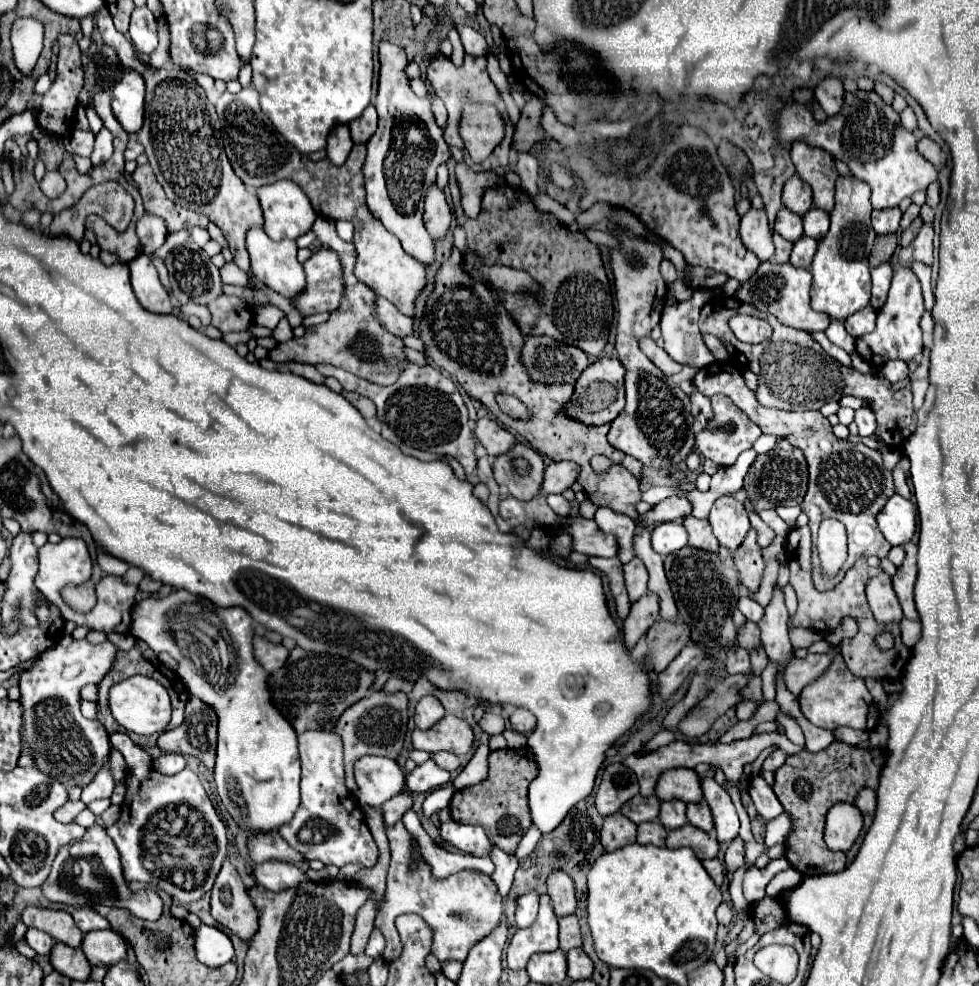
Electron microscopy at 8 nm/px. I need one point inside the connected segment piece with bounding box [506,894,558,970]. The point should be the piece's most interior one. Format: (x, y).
(542, 936)

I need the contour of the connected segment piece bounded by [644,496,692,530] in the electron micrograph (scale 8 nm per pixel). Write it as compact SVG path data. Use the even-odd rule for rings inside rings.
M672 496L666 498L664 502L660 502L658 506L654 506L650 512L646 512L646 520L644 524L648 526L648 530L652 530L658 522L670 522L670 520L678 520L678 518L686 518L692 512L692 502L686 496Z

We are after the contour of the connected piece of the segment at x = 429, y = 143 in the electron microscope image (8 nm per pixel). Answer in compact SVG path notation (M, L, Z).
M382 38L378 56L380 80L376 112L380 122L376 134L366 144L368 156L362 170L366 178L366 200L370 212L400 240L402 248L428 266L434 262L434 240L422 222L424 198L430 184L436 180L436 168L448 162L452 154L450 146L442 138L442 130L436 124L430 104L412 92L410 78L404 72L408 66L404 48Z

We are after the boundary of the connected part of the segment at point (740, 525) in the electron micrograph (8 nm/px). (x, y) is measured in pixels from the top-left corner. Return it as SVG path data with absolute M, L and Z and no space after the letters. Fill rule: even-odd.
M722 496L714 502L708 522L718 544L730 552L734 552L750 530L750 520L746 516L746 508L730 496Z

